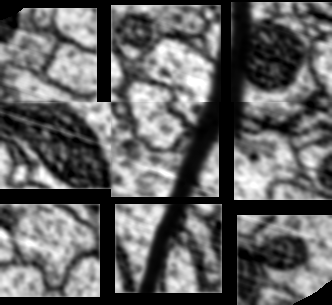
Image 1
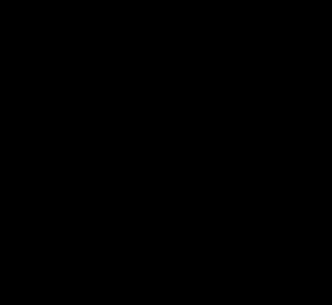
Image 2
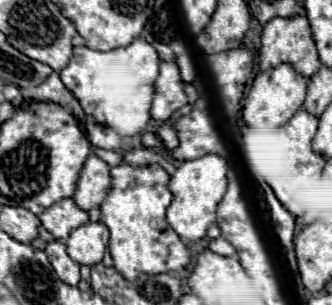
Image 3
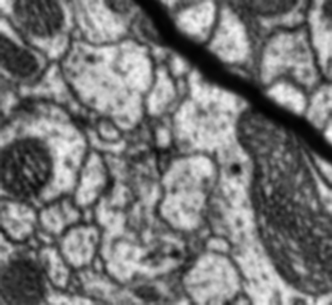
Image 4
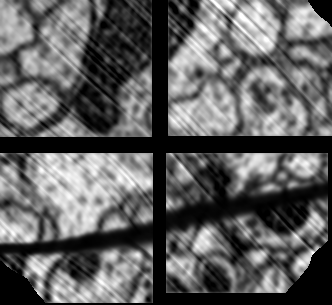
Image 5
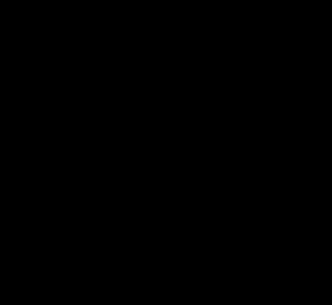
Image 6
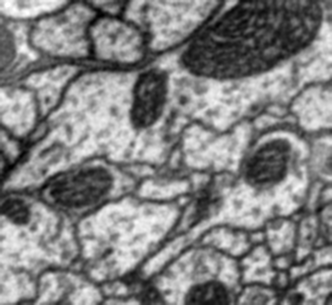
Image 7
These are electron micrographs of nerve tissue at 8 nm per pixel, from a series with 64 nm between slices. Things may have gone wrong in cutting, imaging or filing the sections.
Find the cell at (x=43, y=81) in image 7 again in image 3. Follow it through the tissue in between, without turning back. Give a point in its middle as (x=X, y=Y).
(x=228, y=30)

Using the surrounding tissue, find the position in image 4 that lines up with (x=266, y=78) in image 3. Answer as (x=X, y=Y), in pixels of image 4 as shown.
(x=273, y=86)

